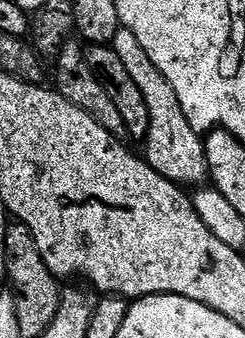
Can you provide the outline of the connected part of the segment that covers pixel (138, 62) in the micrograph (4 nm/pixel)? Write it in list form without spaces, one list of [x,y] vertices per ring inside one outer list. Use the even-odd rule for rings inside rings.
[[[119,28],[112,47],[114,53],[120,58],[120,62],[124,62],[124,70],[132,74],[132,82],[136,82],[140,94],[144,94],[144,103],[148,105],[150,125],[144,137],[146,163],[150,164],[152,170],[159,172],[163,178],[179,186],[205,185],[210,167],[203,137],[188,122],[188,118],[184,118],[184,110],[180,110],[180,101],[176,99],[176,90],[168,86],[168,78],[164,78],[164,74],[156,70],[152,58],[148,58],[144,46],[140,46],[140,41],[136,39],[136,34],[132,34],[132,30]]]

